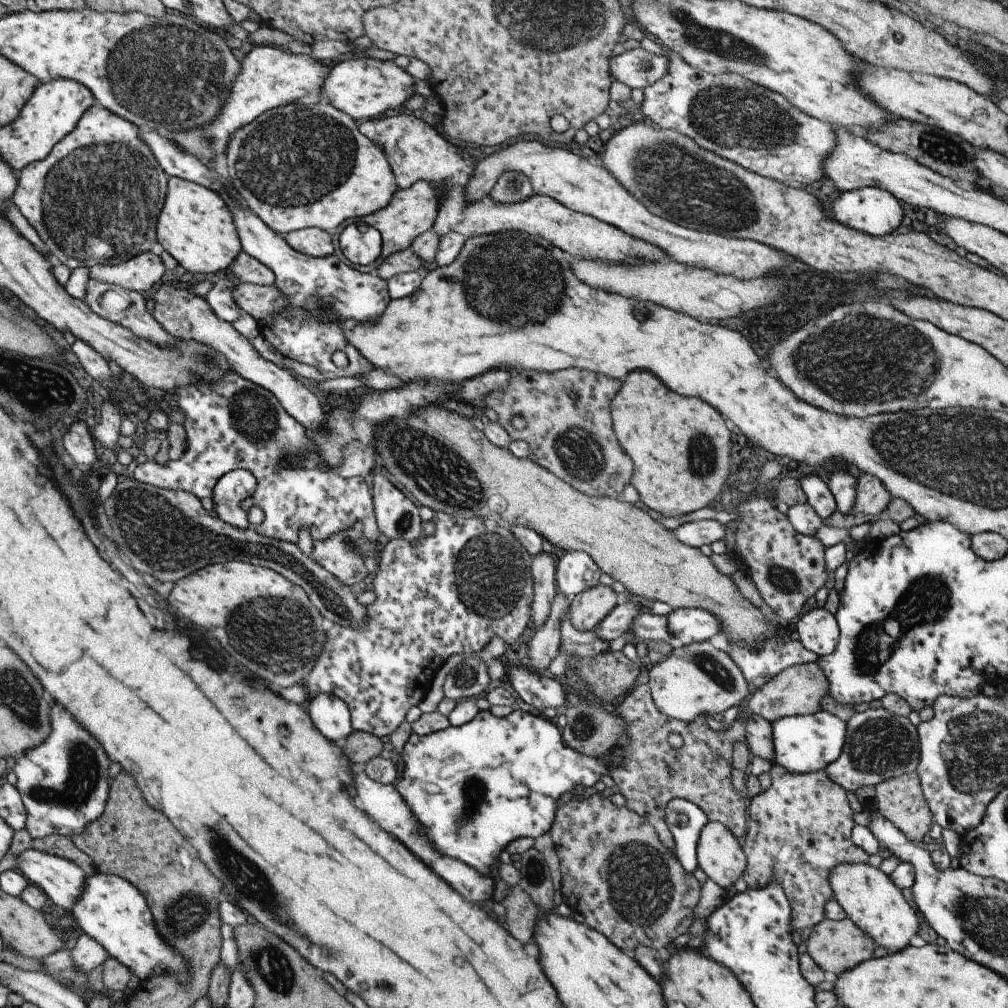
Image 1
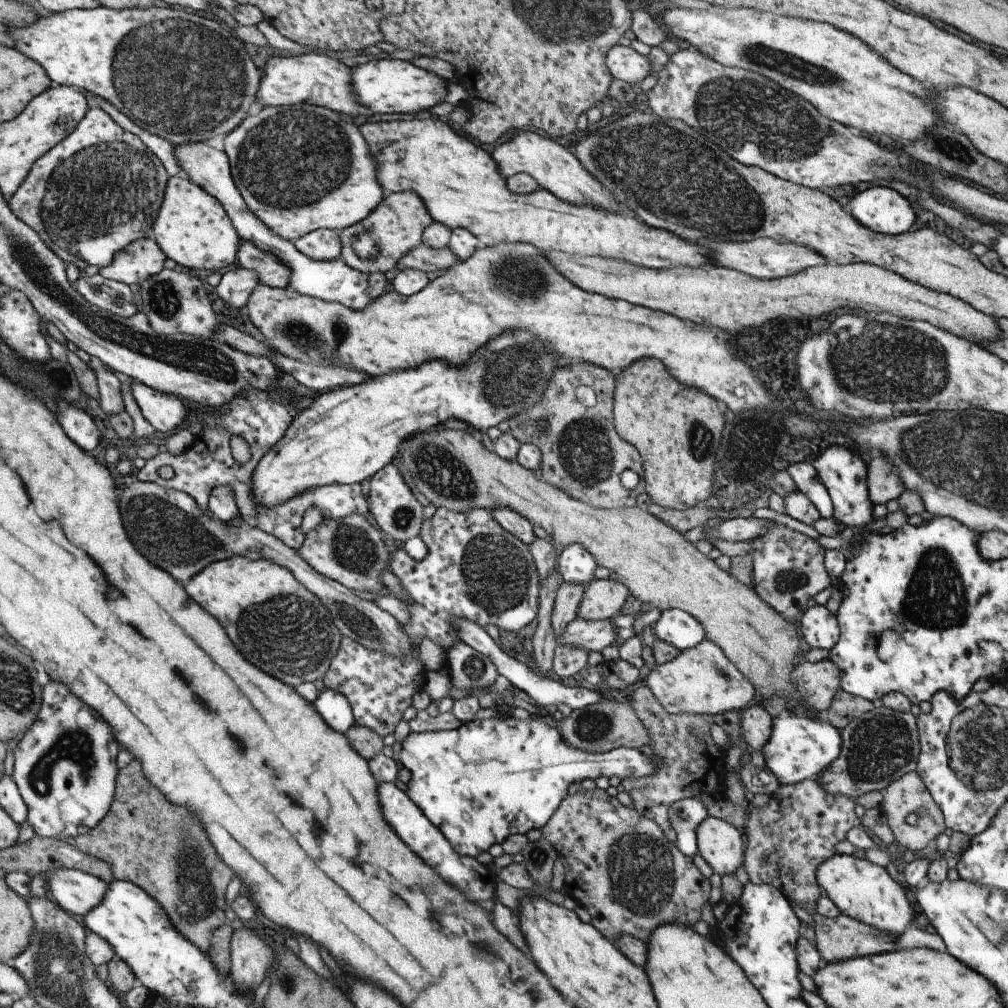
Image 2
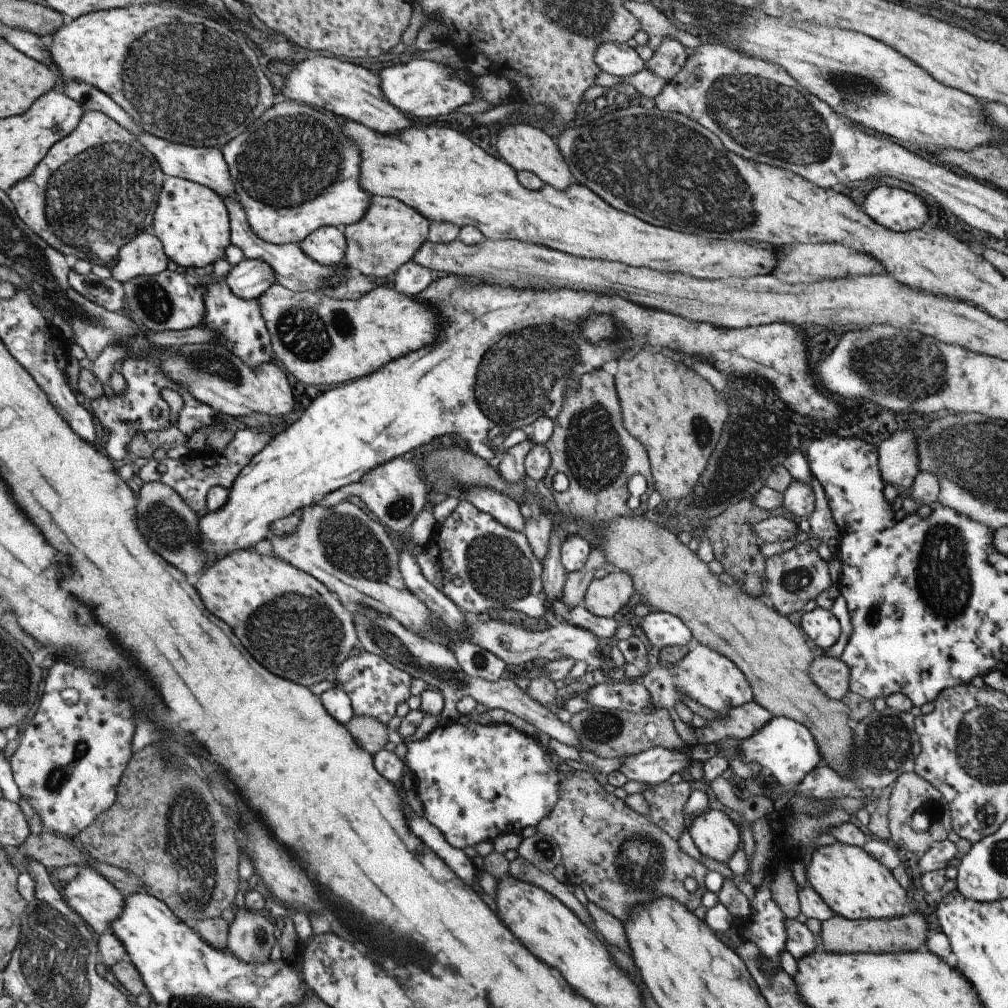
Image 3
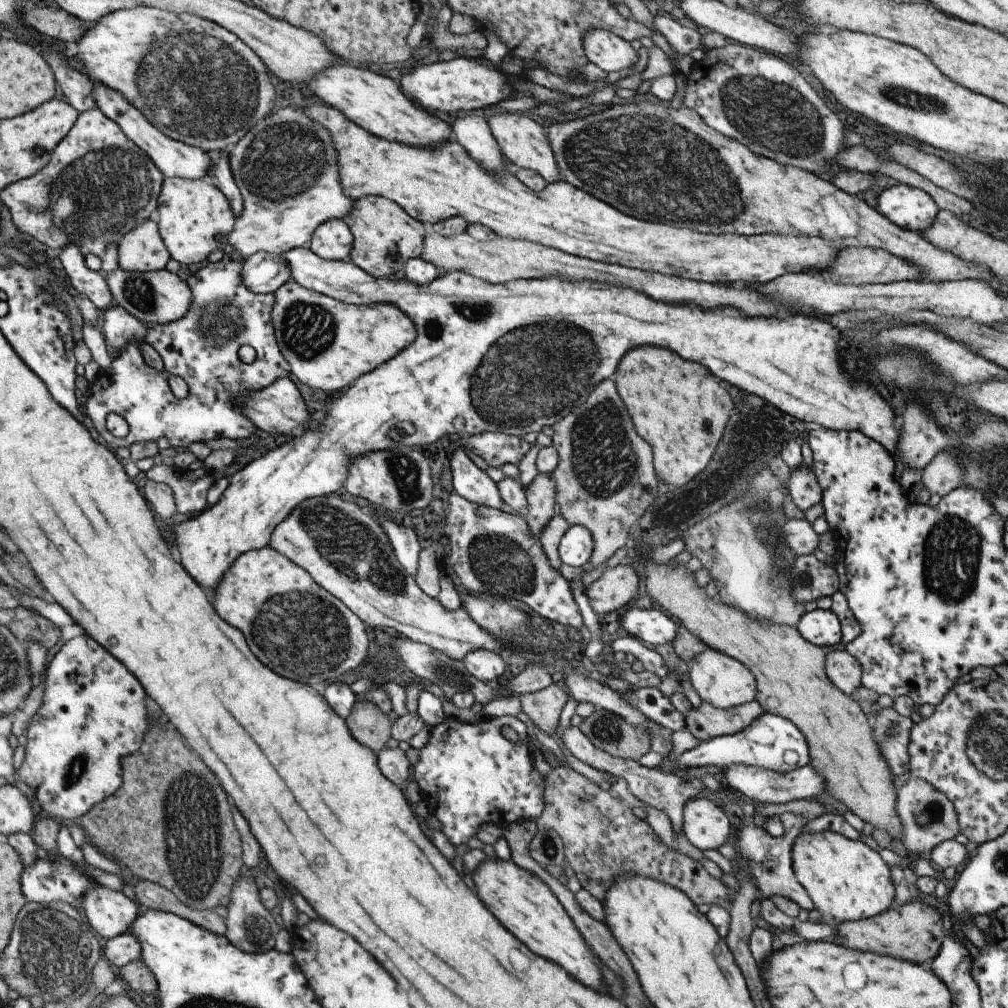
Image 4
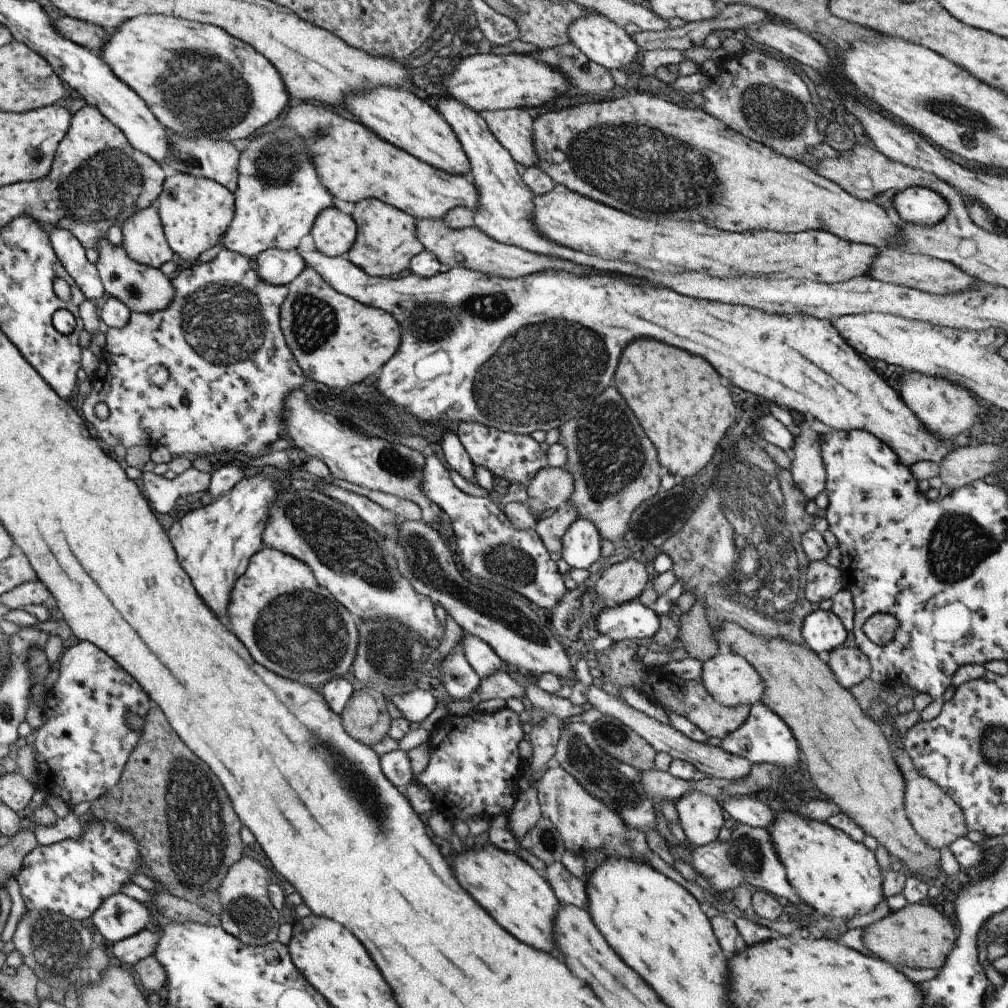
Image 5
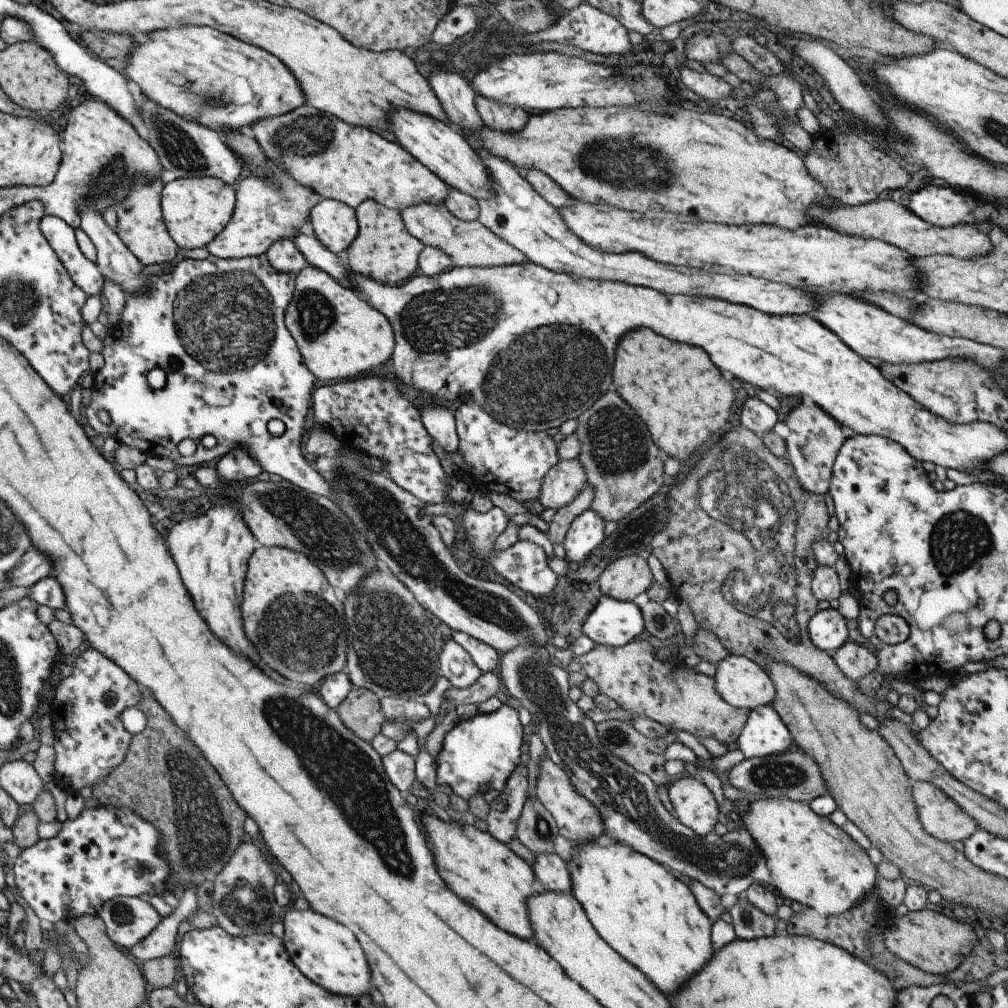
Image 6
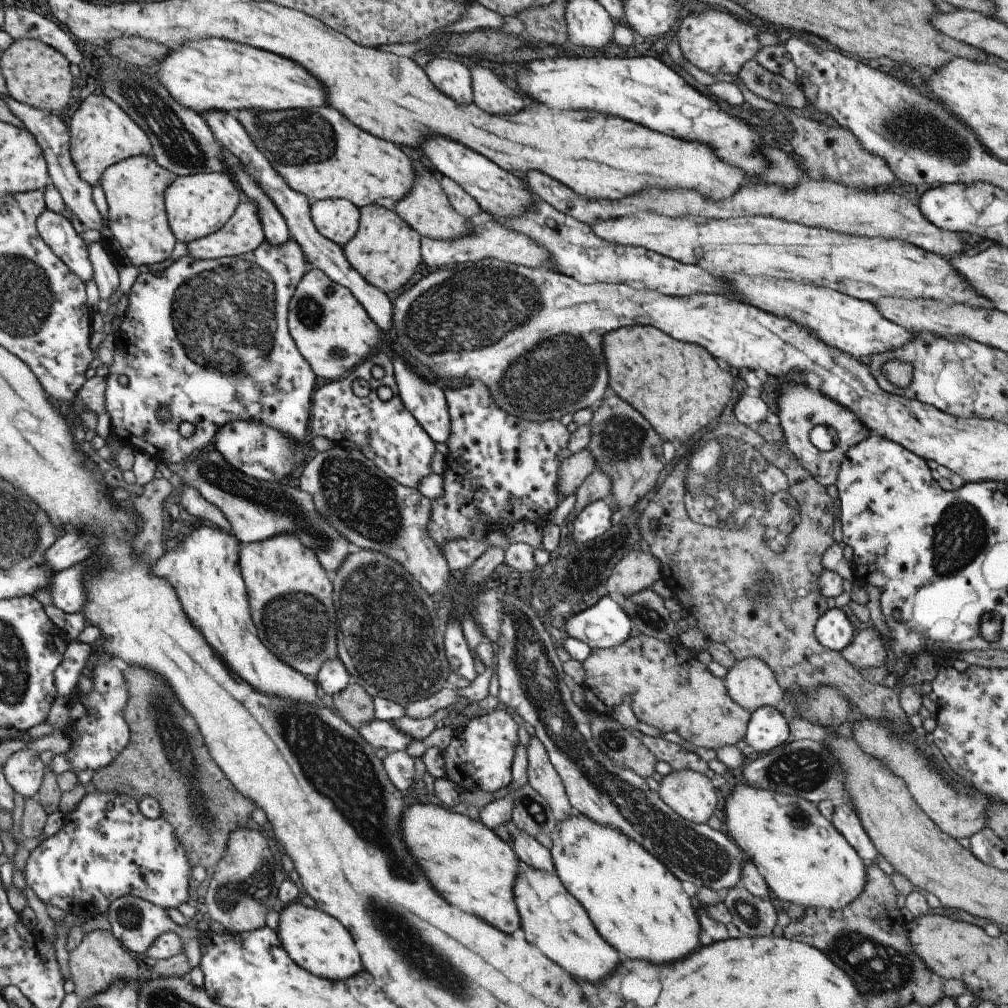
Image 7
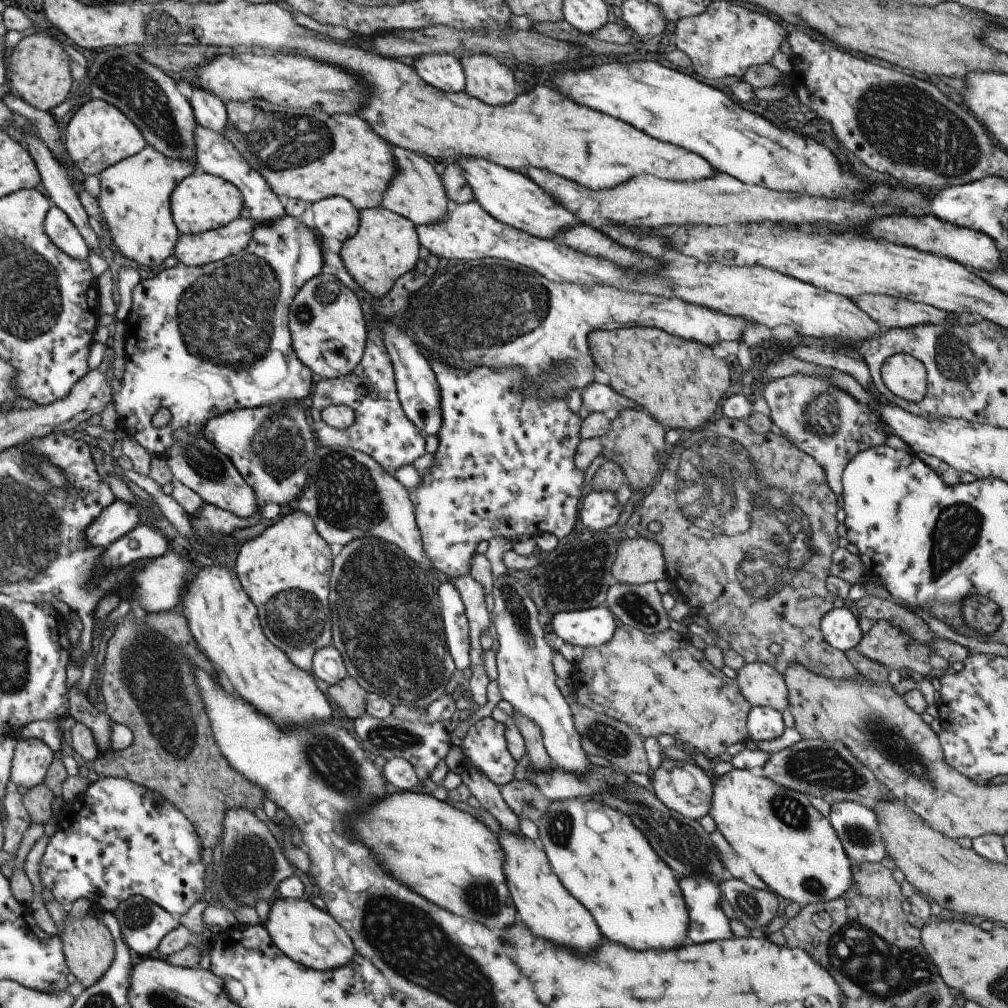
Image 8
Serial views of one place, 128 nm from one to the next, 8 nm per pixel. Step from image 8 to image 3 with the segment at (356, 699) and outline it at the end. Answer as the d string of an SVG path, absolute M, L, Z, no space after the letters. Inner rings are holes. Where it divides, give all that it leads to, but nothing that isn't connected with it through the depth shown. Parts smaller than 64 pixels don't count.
M354 715L345 727L366 752L375 755L388 742L389 728L377 718Z

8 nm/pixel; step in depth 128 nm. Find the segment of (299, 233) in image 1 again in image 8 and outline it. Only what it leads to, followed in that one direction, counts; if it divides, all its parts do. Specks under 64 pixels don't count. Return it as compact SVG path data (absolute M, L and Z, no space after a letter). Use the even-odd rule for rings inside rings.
M341 196L314 201L312 216L317 236L337 254L342 243L352 238L360 226L359 210Z

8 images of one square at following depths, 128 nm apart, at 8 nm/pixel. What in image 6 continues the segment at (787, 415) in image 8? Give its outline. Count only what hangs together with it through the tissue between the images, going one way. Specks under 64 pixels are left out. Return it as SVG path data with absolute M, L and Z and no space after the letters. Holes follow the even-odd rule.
M800 404L792 409L785 419L785 423L790 429L790 434L785 439L787 446L787 456L795 468L796 476L800 484L811 493L824 495L829 492L831 483L833 464L840 447L850 437L844 434L843 424L840 424L833 416L830 416L823 408L817 404Z

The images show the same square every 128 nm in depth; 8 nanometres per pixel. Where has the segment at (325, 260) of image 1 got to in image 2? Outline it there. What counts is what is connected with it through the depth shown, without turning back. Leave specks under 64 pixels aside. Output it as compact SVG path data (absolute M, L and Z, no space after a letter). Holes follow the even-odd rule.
M190 143L175 145L173 153L179 167L187 174L187 178L201 186L208 194L222 203L229 214L240 239L253 242L260 250L275 254L291 270L289 285L300 294L310 295L325 301L345 304L352 310L359 311L378 298L390 288L384 273L363 273L350 268L340 257L333 261L315 261L302 254L291 241L281 239L274 234L255 214L250 212L240 191L234 184L228 155L221 150L206 144Z

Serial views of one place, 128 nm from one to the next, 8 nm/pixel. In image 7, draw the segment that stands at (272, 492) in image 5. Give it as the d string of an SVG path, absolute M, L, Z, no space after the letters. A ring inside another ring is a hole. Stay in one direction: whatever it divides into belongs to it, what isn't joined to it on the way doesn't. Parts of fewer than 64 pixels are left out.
M196 524L195 528L190 530L185 537L184 542L179 542L178 548L168 552L164 558L160 558L154 564L154 570L150 570L154 576L166 578L168 582L172 582L172 586L176 586L176 594L182 602L182 610L186 614L186 618L194 624L194 628L200 630L200 634L206 638L206 642L222 656L222 660L242 678L246 680L254 690L258 690L260 694L268 694L268 696L278 696L284 700L292 700L292 702L306 702L306 704L321 704L316 695L316 684L310 679L294 670L289 664L282 662L277 656L274 656L264 646L261 638L258 638L257 628L254 626L251 617L251 606L249 603L248 591L241 575L238 562L238 553L241 542L227 533L223 529L212 529L201 524Z

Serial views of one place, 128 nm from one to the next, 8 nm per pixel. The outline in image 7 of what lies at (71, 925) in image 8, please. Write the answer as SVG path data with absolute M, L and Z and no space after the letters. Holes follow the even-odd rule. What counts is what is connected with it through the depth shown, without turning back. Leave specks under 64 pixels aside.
M96 929L84 933L83 938L69 952L68 964L71 972L71 979L75 984L75 993L80 1000L93 997L94 994L102 992L109 987L115 980L126 979L131 985L138 986L138 964L128 953L128 949L122 946L122 943L106 929Z

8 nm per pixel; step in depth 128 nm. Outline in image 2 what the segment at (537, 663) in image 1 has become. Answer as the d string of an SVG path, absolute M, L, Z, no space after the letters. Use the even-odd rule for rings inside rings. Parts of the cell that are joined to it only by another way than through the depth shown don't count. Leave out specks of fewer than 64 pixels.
M563 582L560 585L551 618L556 642L557 636L562 634L566 625L579 616L579 606L584 591L585 588L581 584Z

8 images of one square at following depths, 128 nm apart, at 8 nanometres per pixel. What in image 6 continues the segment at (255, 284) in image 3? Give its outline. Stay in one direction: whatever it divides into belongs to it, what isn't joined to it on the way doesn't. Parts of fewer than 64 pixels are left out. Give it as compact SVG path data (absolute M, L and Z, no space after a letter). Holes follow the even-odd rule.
M282 238L269 246L265 252L270 264L277 270L298 274L307 260L294 244L292 238Z

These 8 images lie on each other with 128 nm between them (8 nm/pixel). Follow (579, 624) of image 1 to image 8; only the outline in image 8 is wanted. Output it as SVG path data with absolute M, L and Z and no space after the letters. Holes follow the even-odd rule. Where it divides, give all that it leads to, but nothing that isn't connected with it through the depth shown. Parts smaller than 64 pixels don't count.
M644 535L624 538L609 569L618 583L643 585L668 580L662 545Z

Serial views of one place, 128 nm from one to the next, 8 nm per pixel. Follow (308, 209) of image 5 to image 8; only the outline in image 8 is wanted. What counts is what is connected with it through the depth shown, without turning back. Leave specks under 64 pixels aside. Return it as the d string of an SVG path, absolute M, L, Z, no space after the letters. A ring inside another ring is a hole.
M240 216L229 225L205 233L180 234L173 254L187 267L201 267L238 254L253 237L252 218Z

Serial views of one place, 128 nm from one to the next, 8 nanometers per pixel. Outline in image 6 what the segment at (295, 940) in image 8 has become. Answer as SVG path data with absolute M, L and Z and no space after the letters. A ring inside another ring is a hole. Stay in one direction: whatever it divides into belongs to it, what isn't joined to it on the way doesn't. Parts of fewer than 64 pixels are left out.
M290 910L283 915L281 921L285 928L282 939L284 946L291 961L302 974L331 993L352 997L354 1000L360 994L370 994L372 980L368 962L364 958L362 946L358 944L354 934L346 930L346 926L314 910Z

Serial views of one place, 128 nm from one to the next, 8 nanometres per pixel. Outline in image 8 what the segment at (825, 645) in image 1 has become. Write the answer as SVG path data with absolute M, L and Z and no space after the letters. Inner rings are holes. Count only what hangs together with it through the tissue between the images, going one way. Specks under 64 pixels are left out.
M845 607L826 613L821 620L821 631L826 642L842 652L858 646L863 637L859 618Z

